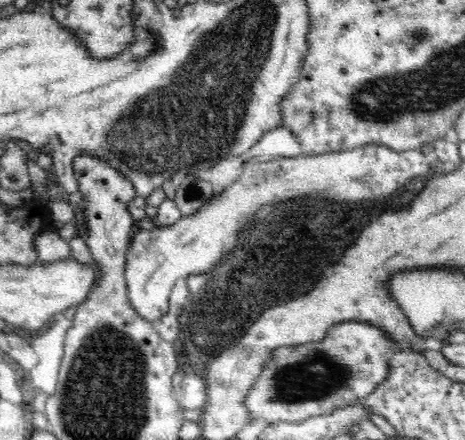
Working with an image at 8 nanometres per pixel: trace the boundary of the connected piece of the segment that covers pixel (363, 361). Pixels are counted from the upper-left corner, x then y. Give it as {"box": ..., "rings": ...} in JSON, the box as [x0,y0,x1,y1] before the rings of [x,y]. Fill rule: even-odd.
{"box":[243,321,402,424],"rings":[[[346,321],[333,324],[328,332],[319,340],[298,344],[298,346],[278,347],[274,356],[264,365],[260,376],[252,383],[243,400],[243,406],[247,408],[252,419],[260,418],[265,424],[274,424],[280,420],[304,420],[313,416],[312,412],[302,412],[300,406],[308,402],[320,402],[322,412],[320,414],[332,414],[336,409],[341,409],[357,404],[360,398],[370,396],[380,382],[388,378],[388,360],[390,352],[402,349],[401,345],[392,341],[382,329],[378,329],[364,321]]]}

